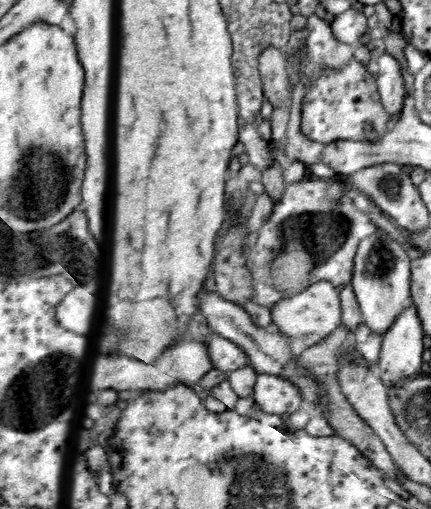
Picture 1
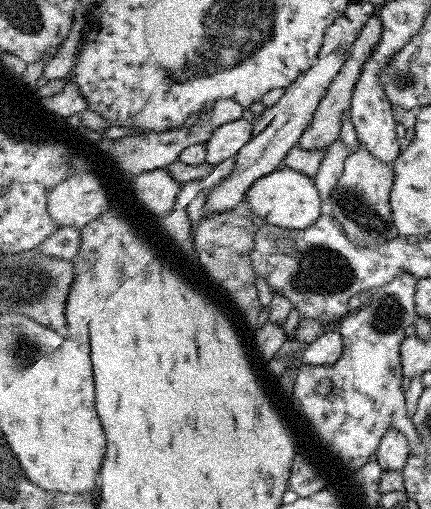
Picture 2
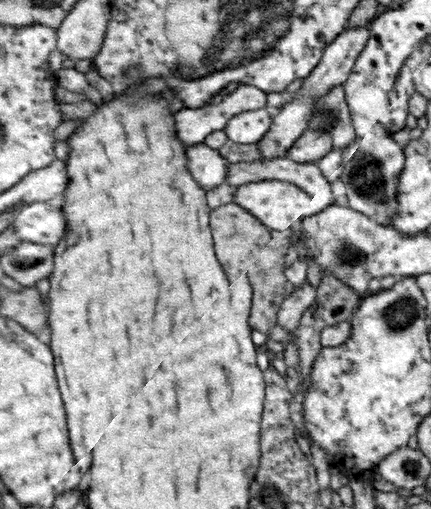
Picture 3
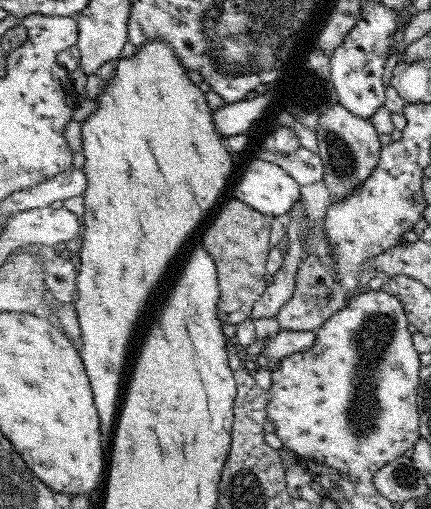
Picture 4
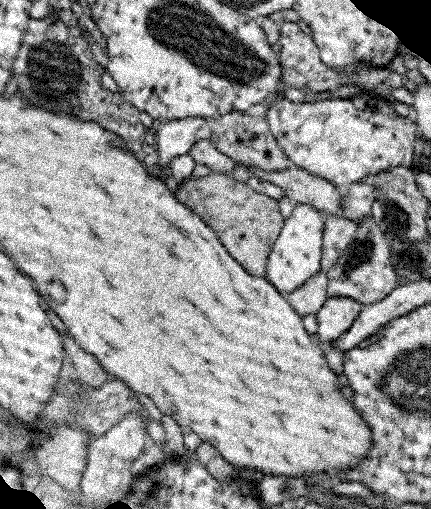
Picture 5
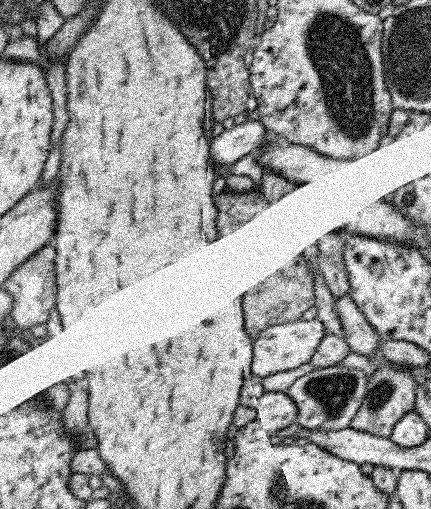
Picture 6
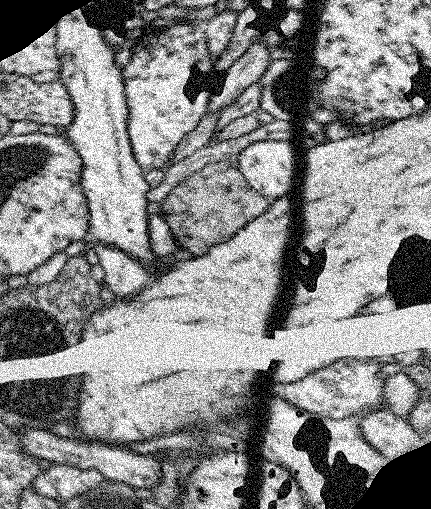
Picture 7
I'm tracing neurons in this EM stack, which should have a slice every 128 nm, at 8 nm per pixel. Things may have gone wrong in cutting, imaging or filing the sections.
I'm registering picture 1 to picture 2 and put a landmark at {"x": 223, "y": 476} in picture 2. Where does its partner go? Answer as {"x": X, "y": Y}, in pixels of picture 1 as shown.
{"x": 151, "y": 24}

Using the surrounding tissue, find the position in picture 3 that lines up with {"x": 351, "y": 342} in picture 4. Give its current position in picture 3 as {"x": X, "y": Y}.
{"x": 369, "y": 338}

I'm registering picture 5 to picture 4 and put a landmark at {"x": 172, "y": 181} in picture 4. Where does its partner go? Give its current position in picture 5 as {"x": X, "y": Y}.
{"x": 242, "y": 350}

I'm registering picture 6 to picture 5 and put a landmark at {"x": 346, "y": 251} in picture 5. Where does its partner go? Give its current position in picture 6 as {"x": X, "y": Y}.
{"x": 326, "y": 373}

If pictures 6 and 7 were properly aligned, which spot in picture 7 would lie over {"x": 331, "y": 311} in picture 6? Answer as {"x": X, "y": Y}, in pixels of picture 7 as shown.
{"x": 210, "y": 142}

